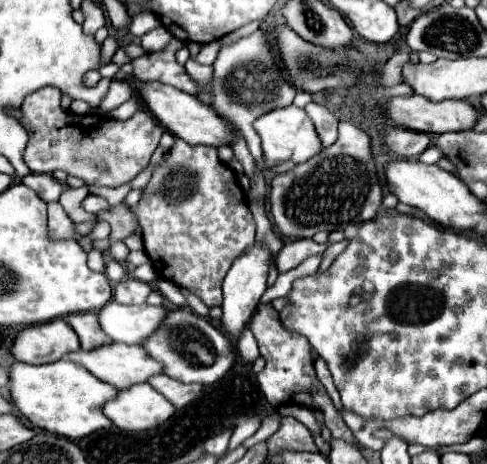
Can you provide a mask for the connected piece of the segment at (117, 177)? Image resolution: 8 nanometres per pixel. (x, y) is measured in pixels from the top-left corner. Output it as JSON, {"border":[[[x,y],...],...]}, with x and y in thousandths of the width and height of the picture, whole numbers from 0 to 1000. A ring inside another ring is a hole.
{"border":[[[86,188],[62,200],[45,222],[49,265],[66,278],[57,300],[57,321],[49,325],[49,347],[70,373],[107,373],[107,369],[136,369],[140,377],[172,386],[177,399],[201,403],[246,403],[271,390],[308,347],[308,334],[329,313],[337,276],[318,259],[306,239],[279,239],[259,261],[234,261],[209,248],[152,248],[123,235],[123,196],[115,188]]]}

